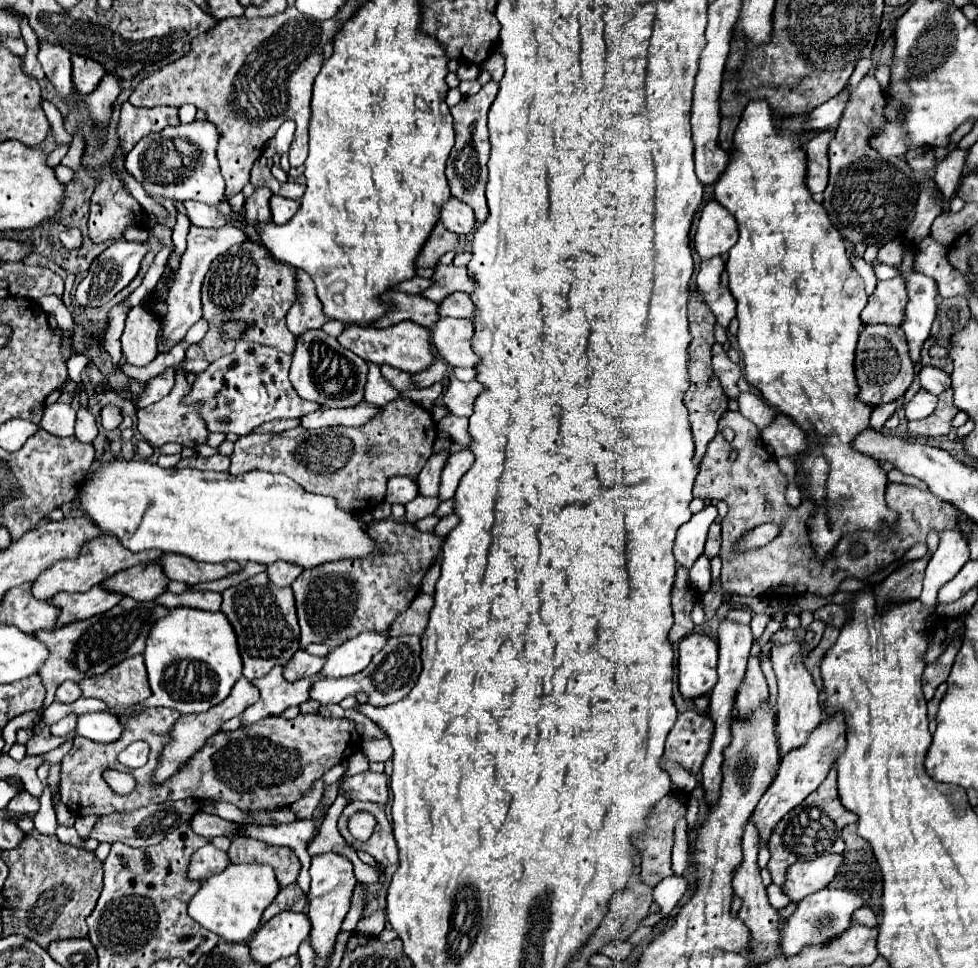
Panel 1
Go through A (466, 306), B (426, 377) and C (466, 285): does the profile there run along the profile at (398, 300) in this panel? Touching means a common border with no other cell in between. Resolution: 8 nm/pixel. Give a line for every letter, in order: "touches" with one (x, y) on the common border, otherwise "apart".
A: touches (437, 311)
B: apart
C: touches (428, 298)

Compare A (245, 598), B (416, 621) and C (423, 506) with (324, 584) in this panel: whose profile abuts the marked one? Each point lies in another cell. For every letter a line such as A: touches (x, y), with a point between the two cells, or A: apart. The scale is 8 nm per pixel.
A: touches (296, 616)
B: touches (401, 610)
C: touches (408, 523)

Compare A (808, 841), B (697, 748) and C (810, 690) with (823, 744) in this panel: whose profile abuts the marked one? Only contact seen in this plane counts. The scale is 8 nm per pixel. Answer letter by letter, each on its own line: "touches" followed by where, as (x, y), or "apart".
A: touches (798, 805)
B: apart
C: touches (806, 739)

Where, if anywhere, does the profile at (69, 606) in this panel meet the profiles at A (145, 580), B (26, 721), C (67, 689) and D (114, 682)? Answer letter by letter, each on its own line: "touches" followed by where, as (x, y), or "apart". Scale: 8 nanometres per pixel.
A: touches (111, 590)
B: touches (91, 616)
C: apart
D: apart

